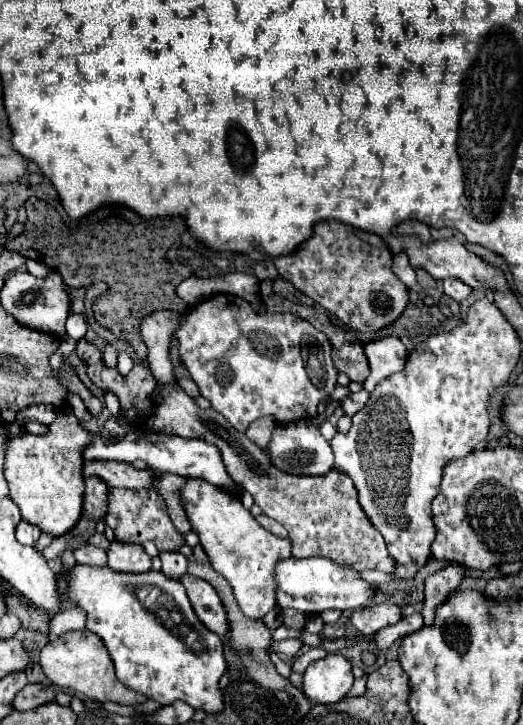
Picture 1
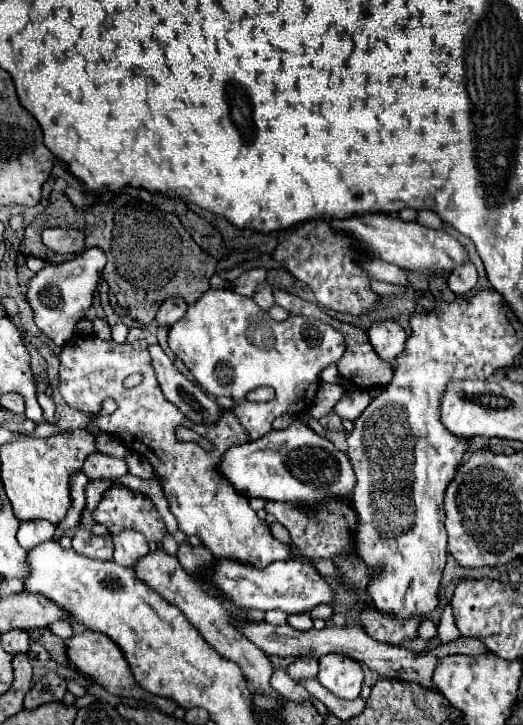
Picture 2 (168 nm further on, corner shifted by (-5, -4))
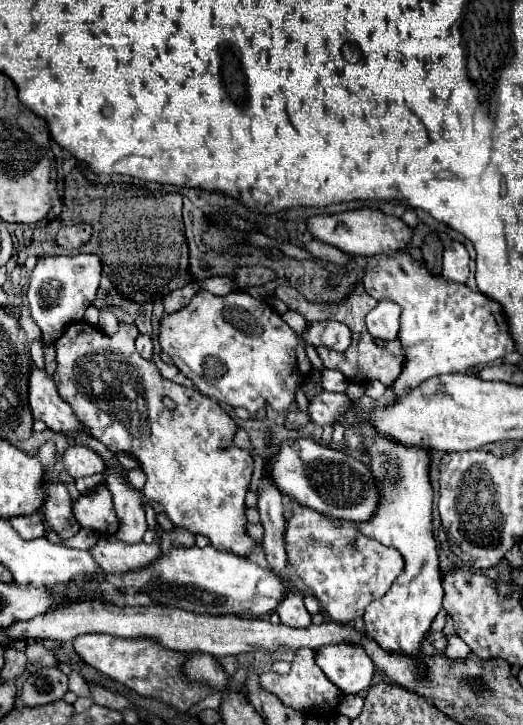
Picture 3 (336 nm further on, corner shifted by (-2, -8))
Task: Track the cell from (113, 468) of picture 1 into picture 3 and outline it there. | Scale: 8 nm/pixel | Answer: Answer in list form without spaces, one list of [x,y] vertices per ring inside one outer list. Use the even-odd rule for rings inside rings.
[[[68,445],[66,451],[62,453],[60,461],[64,463],[64,469],[68,471],[70,477],[86,477],[86,475],[96,475],[104,471],[104,463],[98,453],[84,445]]]

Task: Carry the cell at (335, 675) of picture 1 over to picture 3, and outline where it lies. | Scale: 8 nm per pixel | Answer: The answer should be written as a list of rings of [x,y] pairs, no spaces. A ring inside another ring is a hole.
[[[330,643],[320,647],[316,651],[316,663],[344,695],[356,695],[368,689],[374,677],[372,659],[354,643]]]

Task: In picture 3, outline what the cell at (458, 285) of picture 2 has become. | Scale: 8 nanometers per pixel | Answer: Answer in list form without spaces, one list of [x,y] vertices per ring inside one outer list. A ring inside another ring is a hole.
[[[452,241],[450,245],[444,247],[444,263],[442,263],[442,277],[456,281],[456,283],[466,283],[468,279],[468,251],[462,243]]]

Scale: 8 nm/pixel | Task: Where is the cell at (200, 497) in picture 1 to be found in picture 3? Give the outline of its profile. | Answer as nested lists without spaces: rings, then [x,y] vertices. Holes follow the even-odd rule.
[[[86,321],[68,325],[54,341],[58,361],[54,383],[58,393],[70,403],[76,417],[90,429],[92,437],[104,443],[112,453],[124,451],[140,461],[140,467],[146,473],[144,497],[148,501],[158,501],[160,509],[176,527],[182,527],[194,535],[206,535],[216,549],[226,549],[236,555],[250,555],[256,541],[246,535],[248,521],[244,515],[244,495],[252,477],[252,457],[232,443],[236,433],[234,419],[214,399],[200,395],[200,391],[164,379],[154,361],[142,359],[142,355],[136,353],[136,335],[136,325],[128,323],[120,323],[114,335],[104,335],[98,327]],[[162,397],[174,401],[172,411],[166,409]]]

